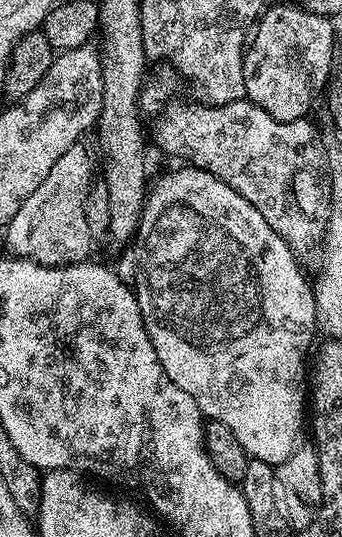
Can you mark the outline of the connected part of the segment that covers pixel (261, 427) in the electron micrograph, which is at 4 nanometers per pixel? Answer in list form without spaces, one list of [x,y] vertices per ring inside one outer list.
[[[187,164],[182,168],[184,170],[175,170],[172,174],[167,174],[156,186],[154,183],[150,187],[139,221],[138,269],[142,273],[144,270],[147,274],[155,274],[159,266],[163,266],[163,290],[155,278],[140,277],[134,283],[133,289],[139,299],[143,323],[149,332],[149,338],[153,340],[157,360],[161,360],[161,368],[165,368],[165,376],[169,376],[169,380],[173,380],[177,388],[193,396],[204,419],[225,424],[225,428],[229,428],[229,432],[237,436],[241,448],[245,448],[245,452],[251,458],[267,462],[274,467],[280,466],[300,445],[299,433],[305,430],[305,403],[309,398],[309,355],[316,341],[315,334],[317,335],[315,291],[309,278],[307,282],[306,276],[299,271],[300,259],[295,251],[289,248],[289,244],[285,244],[285,240],[281,240],[281,236],[277,236],[277,232],[273,232],[273,228],[269,228],[265,216],[261,216],[261,212],[257,212],[257,208],[253,208],[253,204],[249,204],[249,200],[241,196],[241,192],[229,188],[229,184],[225,184],[209,172],[198,170],[196,166]]]

